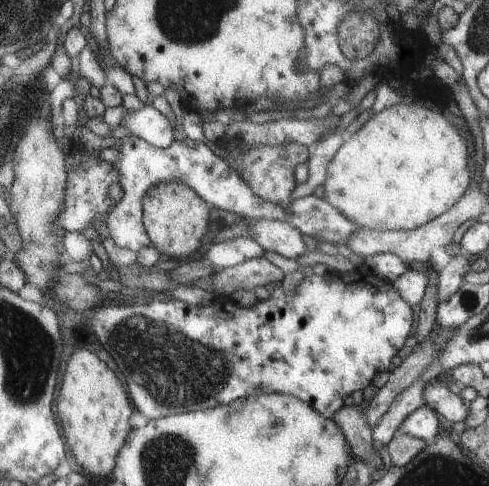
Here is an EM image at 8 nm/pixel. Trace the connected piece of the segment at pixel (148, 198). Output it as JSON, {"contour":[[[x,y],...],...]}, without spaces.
{"contour":[[[175,181],[157,183],[147,189],[142,198],[142,223],[149,237],[150,244],[156,251],[167,258],[189,256],[197,246],[199,238],[207,226],[207,204],[191,187]]]}

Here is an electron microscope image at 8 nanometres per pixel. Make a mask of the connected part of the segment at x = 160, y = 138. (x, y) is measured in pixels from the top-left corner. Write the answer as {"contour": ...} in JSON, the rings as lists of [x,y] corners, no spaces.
{"contour":[[[143,105],[140,109],[131,111],[119,124],[125,125],[133,136],[156,147],[168,147],[174,140],[173,123],[152,105]]]}

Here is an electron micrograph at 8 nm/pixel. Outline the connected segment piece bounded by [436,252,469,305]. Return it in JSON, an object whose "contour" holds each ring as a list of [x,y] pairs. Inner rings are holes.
{"contour":[[[460,252],[450,257],[445,267],[437,273],[436,304],[446,301],[459,288],[463,282],[463,275],[469,270],[469,263]]]}

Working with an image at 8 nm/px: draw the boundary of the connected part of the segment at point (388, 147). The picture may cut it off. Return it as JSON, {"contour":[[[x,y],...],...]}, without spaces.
{"contour":[[[396,103],[373,112],[371,118],[351,134],[326,166],[322,182],[324,197],[331,206],[339,209],[356,227],[377,231],[408,231],[445,213],[463,194],[469,182],[469,154],[463,134],[438,110],[419,105]]]}

